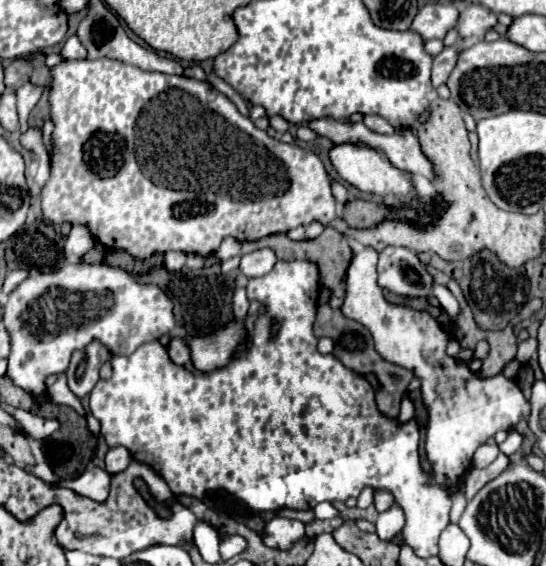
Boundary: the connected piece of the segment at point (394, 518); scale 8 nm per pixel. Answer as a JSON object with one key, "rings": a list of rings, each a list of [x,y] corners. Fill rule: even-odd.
{"rings":[[[392,505],[390,509],[386,509],[384,513],[378,515],[376,521],[376,535],[380,539],[392,539],[396,533],[400,533],[404,527],[404,511],[400,509],[400,505]]]}

